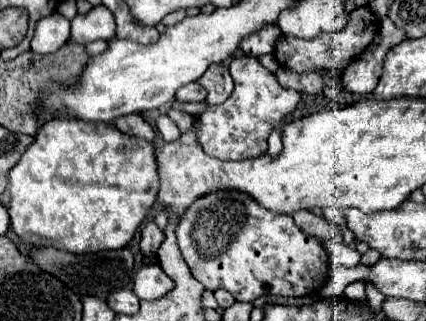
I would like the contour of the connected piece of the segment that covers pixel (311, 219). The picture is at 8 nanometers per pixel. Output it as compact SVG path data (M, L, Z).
M299 210L299 212L293 212L291 216L303 232L317 236L321 242L327 242L333 236L333 224L329 220L325 220L323 216L317 216L309 210Z

